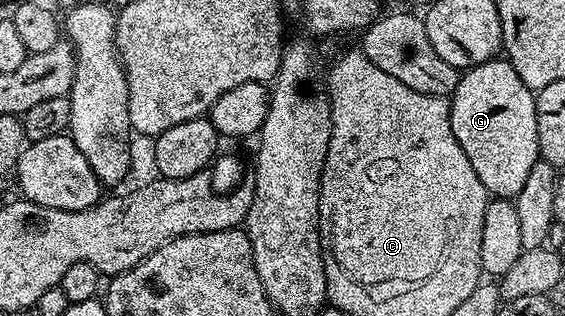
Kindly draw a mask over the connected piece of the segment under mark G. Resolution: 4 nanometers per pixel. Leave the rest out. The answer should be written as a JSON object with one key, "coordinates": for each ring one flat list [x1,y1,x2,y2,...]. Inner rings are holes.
{"coordinates":[[496,59,466,70,449,100,453,135,457,135,465,155,469,155,477,179,485,183,492,198,515,198,525,187,529,171,540,160,533,90,521,83,521,75,513,71,510,61]]}

